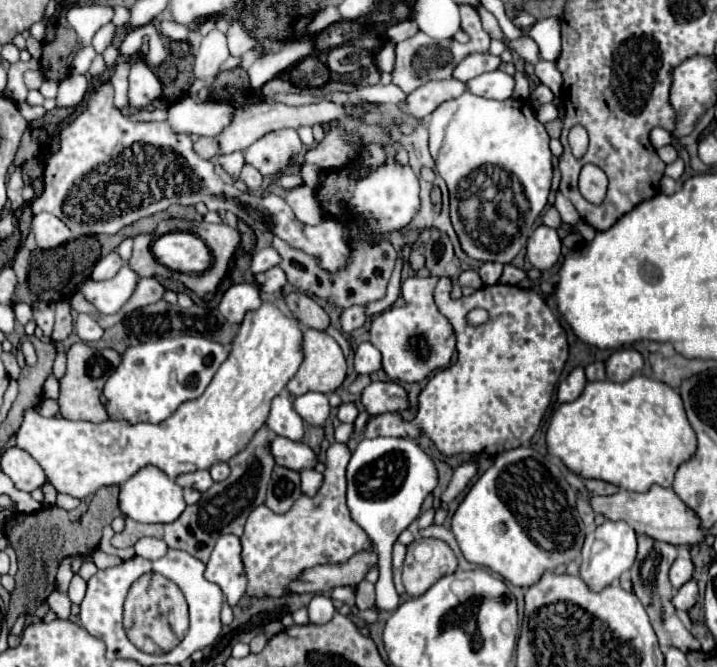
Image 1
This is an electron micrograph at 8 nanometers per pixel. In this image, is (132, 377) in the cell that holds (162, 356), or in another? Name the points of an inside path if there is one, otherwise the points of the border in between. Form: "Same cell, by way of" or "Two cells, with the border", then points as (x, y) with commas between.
Same cell, by way of (159, 374)

